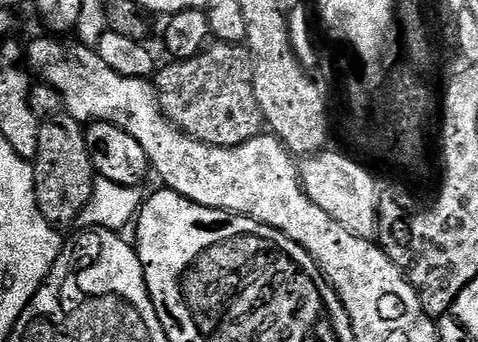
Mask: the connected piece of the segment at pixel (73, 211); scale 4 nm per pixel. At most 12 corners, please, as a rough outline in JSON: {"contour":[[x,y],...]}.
{"contour":[[73,116],[40,126],[36,201],[52,227],[75,225],[97,177]]}

